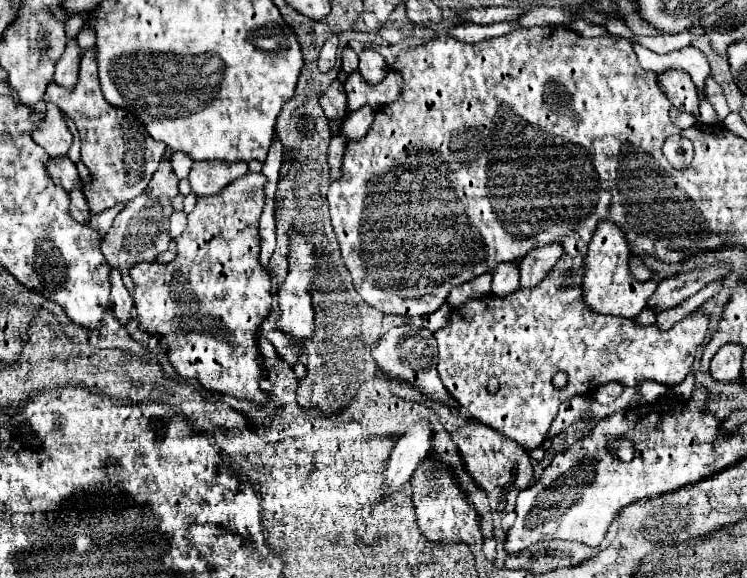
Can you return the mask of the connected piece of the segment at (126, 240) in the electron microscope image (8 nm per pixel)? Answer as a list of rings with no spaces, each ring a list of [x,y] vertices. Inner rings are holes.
[[[165,154],[159,162],[157,172],[149,180],[149,186],[141,196],[129,202],[113,220],[113,226],[105,234],[103,242],[103,256],[107,258],[109,266],[117,268],[123,274],[123,282],[127,290],[133,294],[133,280],[129,278],[131,266],[139,262],[155,262],[155,258],[169,248],[169,218],[173,214],[173,198],[179,194],[179,178],[171,168],[171,154]]]

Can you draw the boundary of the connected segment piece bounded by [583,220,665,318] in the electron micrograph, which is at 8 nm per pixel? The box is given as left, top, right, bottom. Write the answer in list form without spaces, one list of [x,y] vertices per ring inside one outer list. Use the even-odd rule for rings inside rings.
[[[601,220],[589,242],[589,258],[585,260],[585,278],[583,278],[585,304],[591,306],[595,312],[635,318],[645,308],[647,300],[651,298],[659,282],[665,280],[665,276],[655,274],[647,282],[637,282],[629,272],[629,256],[631,256],[631,246],[629,240],[625,238],[625,232],[617,228],[617,224]]]

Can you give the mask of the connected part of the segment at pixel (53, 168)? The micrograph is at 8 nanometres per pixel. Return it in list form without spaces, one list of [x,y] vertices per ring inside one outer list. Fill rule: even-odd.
[[[53,158],[49,162],[49,174],[51,174],[51,180],[57,184],[57,186],[63,186],[65,190],[77,190],[79,188],[79,182],[81,182],[81,176],[77,172],[77,166],[67,158]]]

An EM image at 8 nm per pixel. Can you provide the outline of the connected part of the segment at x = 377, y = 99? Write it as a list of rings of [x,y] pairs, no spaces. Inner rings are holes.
[[[353,70],[345,82],[345,92],[349,100],[349,110],[357,110],[361,106],[371,106],[373,110],[381,108],[383,104],[393,102],[399,98],[403,78],[399,72],[389,70],[386,78],[379,84],[369,84],[359,70]]]

